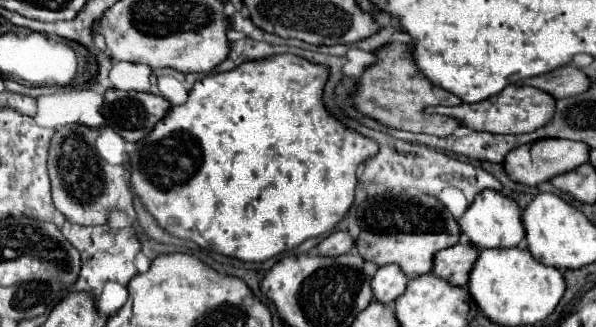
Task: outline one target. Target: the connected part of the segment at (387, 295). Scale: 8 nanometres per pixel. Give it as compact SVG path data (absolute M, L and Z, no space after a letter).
M395 264L381 266L371 282L373 298L383 304L395 302L395 298L405 290L405 286L407 286L407 276Z

